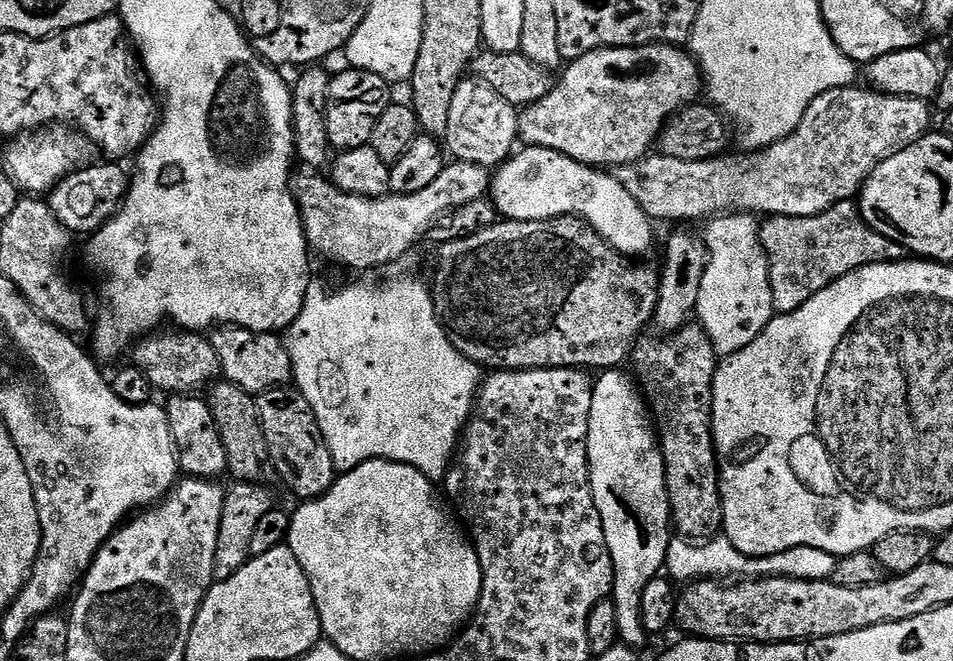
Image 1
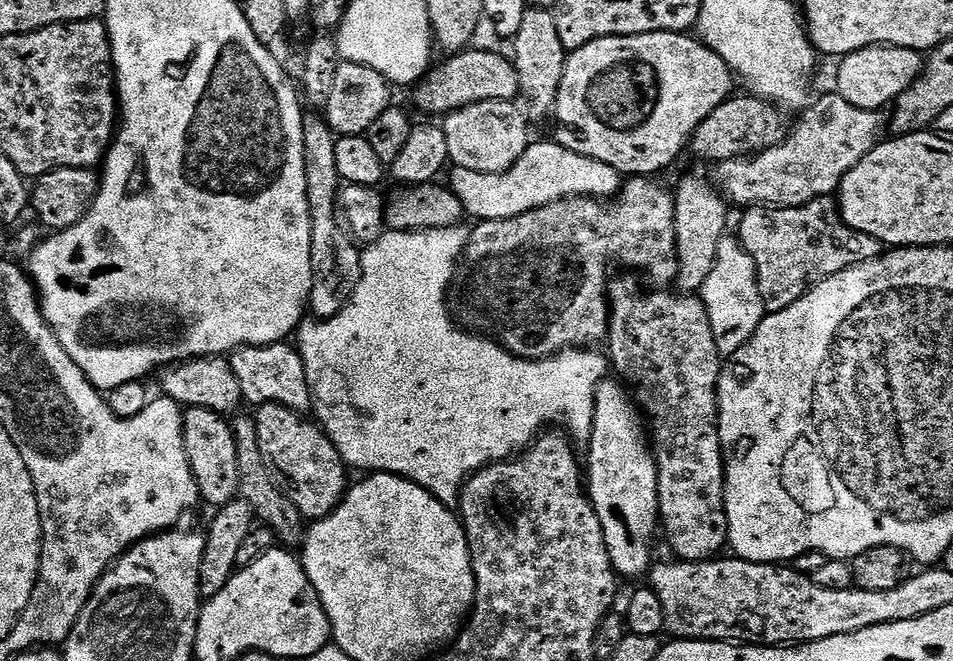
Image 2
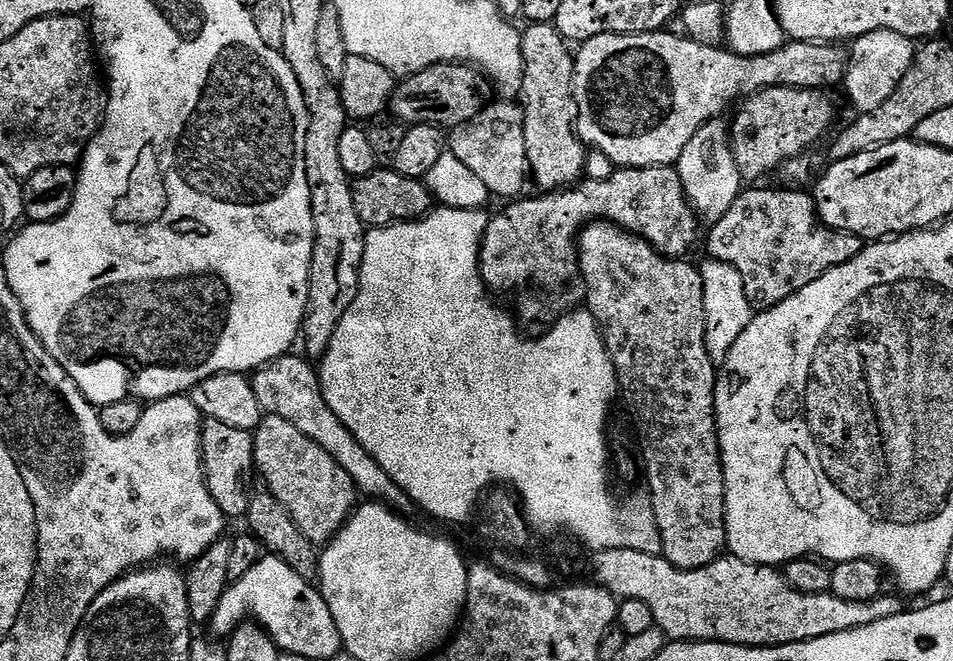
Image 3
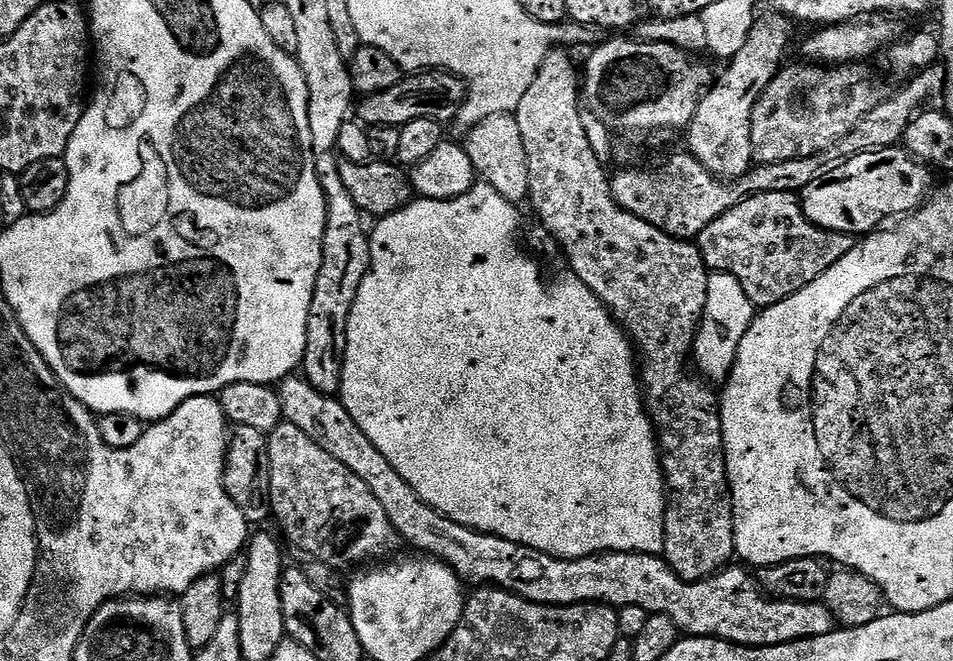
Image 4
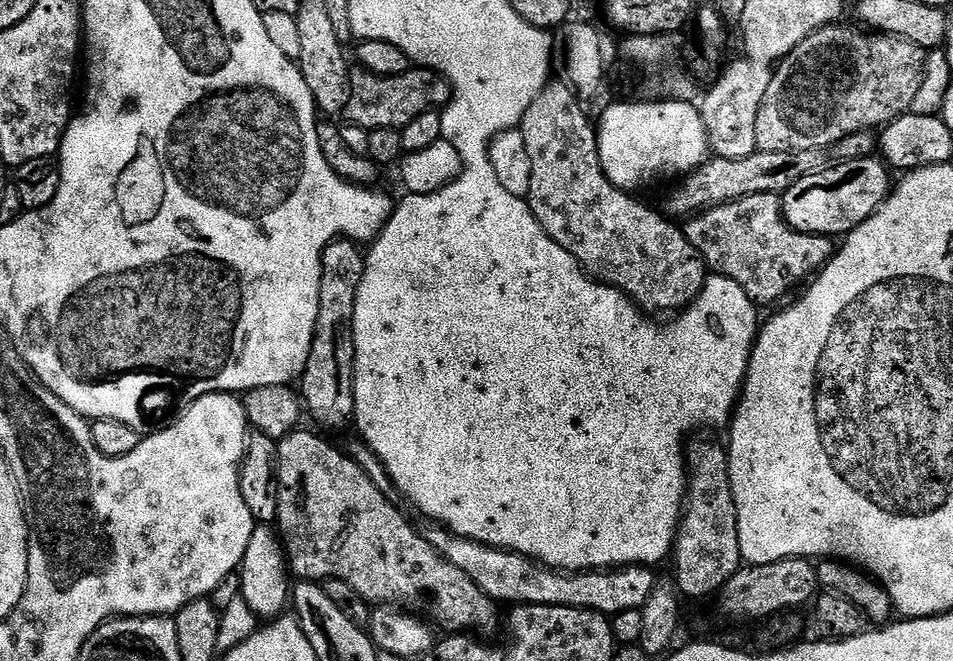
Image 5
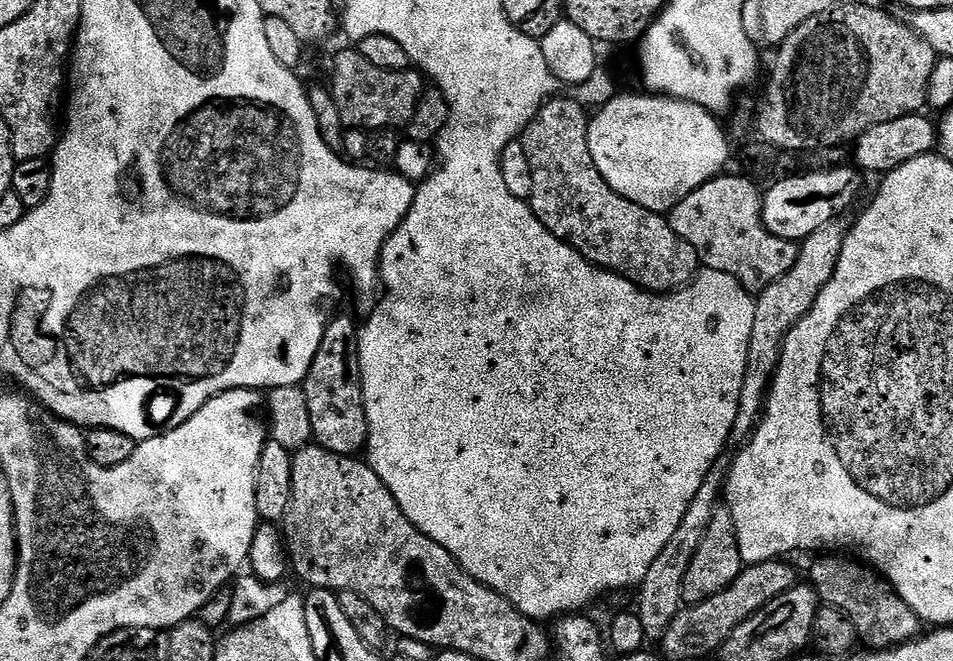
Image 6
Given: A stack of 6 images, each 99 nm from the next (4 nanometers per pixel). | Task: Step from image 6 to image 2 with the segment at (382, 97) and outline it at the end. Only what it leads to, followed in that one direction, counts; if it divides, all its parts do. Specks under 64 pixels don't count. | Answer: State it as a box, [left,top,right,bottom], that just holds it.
[415,46,520,118]

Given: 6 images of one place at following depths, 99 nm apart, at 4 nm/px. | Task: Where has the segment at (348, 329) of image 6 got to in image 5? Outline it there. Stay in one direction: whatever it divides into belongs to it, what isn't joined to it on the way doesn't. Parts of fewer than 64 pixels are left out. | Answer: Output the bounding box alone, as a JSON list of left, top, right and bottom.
[298,238,365,428]

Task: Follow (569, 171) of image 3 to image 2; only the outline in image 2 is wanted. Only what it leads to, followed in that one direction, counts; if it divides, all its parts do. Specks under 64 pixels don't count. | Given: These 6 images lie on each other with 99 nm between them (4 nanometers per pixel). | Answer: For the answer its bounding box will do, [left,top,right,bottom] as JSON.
[514,7,568,121]

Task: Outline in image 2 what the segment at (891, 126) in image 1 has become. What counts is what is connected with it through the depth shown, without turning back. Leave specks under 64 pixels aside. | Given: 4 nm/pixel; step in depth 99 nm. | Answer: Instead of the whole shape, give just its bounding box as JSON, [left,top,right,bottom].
[714,94,886,208]

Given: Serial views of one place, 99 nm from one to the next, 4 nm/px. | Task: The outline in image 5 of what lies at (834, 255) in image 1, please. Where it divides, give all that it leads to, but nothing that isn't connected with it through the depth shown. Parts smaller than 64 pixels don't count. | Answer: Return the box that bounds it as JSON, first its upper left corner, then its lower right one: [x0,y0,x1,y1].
[683,194,834,306]

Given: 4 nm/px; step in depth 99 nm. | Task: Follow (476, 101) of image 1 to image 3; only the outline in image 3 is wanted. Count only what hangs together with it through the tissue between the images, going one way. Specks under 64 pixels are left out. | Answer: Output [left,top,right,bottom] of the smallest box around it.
[450,102,530,198]

